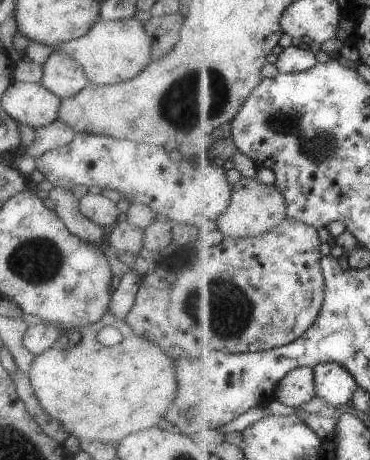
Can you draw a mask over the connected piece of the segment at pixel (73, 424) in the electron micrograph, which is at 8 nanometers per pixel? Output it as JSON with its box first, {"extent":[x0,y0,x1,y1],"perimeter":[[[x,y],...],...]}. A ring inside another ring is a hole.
{"extent":[27,310,177,444],"perimeter":[[[108,310],[97,322],[61,330],[59,338],[47,350],[32,355],[27,377],[43,412],[59,422],[65,434],[87,442],[116,444],[128,434],[155,427],[165,416],[177,390],[173,359],[156,344],[139,338],[127,323],[115,318]],[[103,326],[120,330],[123,335],[121,342],[111,346],[99,343],[95,336]]]}

